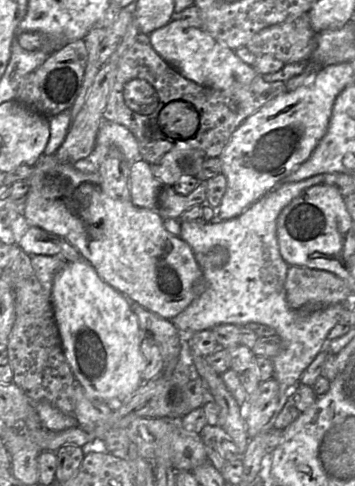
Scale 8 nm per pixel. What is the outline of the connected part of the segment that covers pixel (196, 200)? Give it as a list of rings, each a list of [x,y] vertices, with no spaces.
[[[199,181],[197,187],[187,195],[175,192],[172,186],[163,186],[157,198],[156,210],[163,219],[179,219],[189,208],[206,202],[207,181]]]

